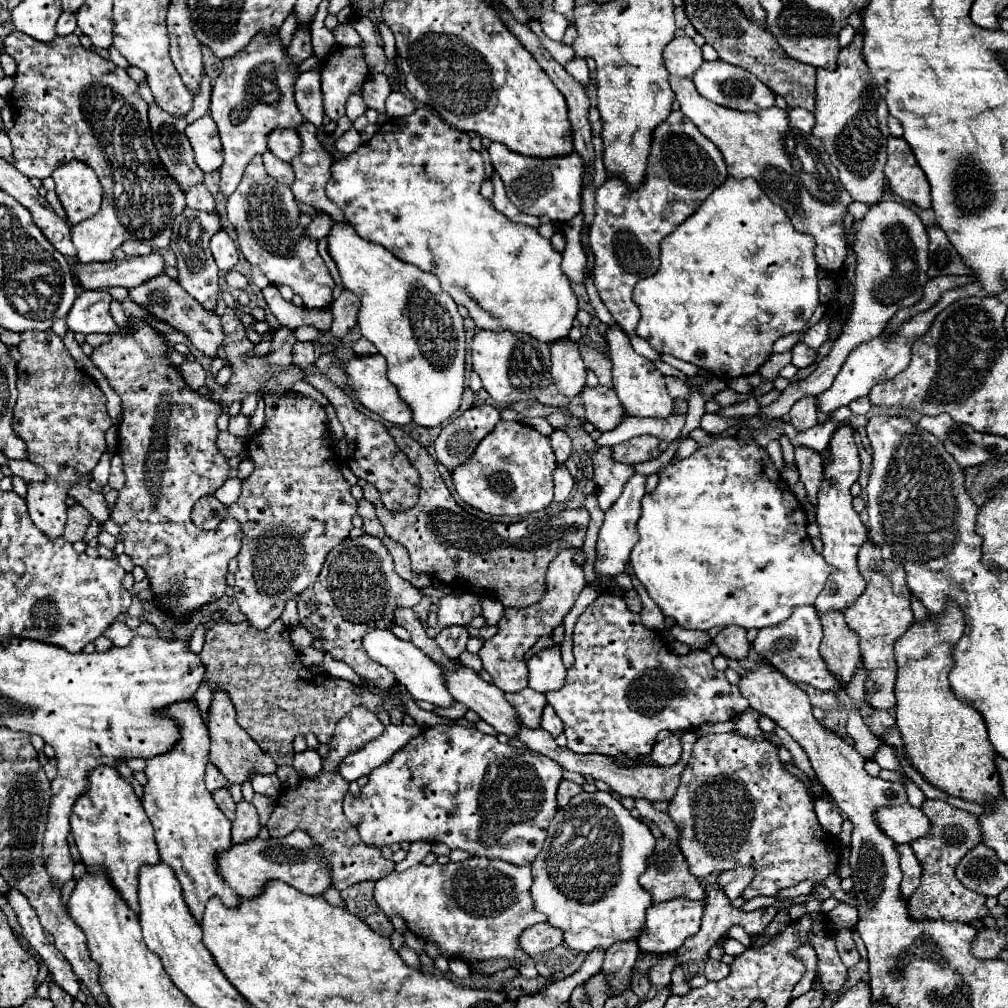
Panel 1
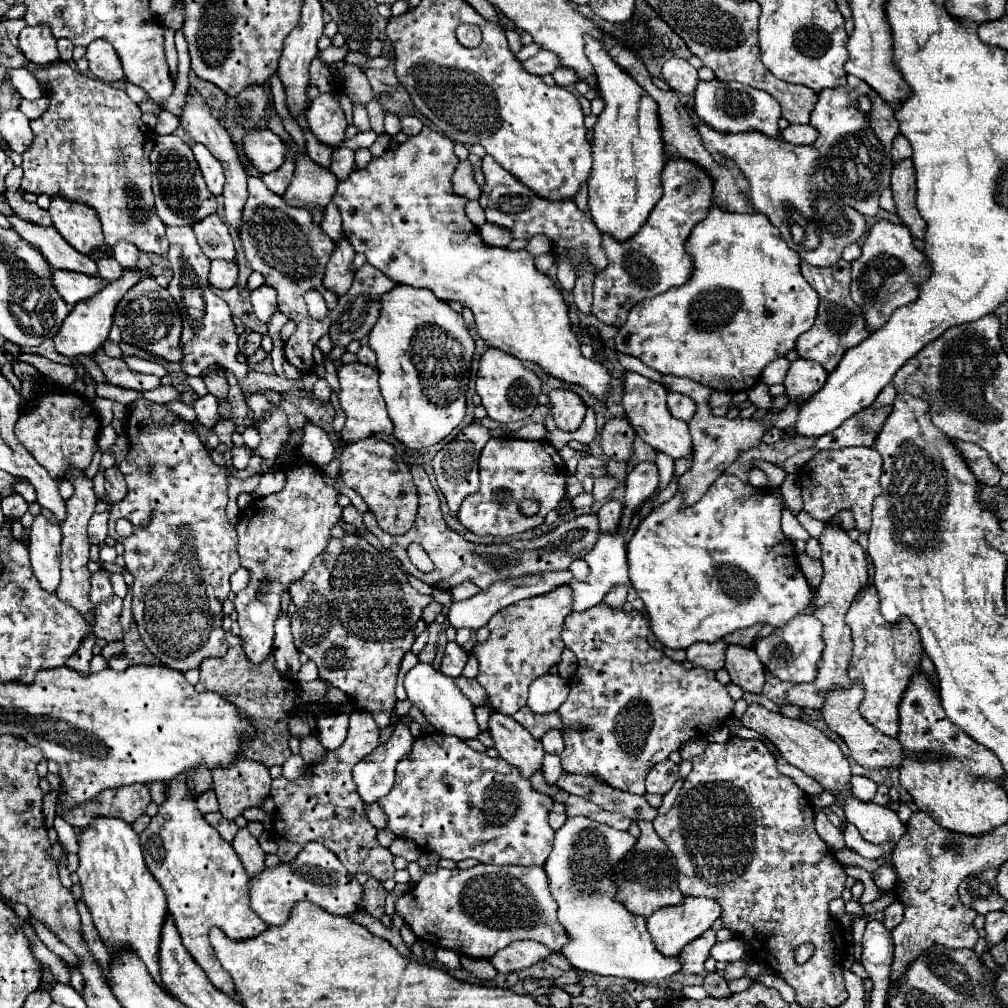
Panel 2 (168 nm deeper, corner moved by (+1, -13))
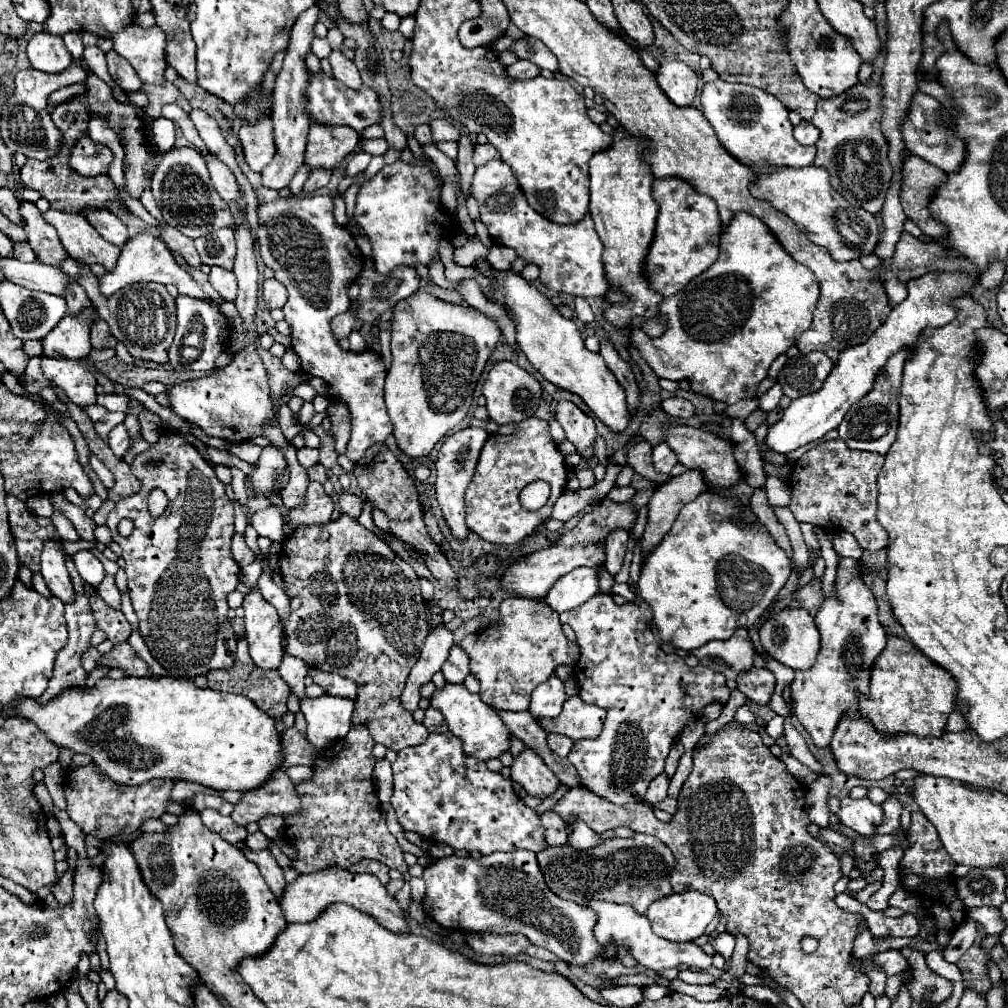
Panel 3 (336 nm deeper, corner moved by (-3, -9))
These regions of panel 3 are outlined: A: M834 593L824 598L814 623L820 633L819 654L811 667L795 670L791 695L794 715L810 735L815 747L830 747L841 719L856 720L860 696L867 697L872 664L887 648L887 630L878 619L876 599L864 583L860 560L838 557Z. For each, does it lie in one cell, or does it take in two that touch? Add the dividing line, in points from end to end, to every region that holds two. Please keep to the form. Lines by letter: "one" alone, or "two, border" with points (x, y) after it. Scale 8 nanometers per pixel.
A: one

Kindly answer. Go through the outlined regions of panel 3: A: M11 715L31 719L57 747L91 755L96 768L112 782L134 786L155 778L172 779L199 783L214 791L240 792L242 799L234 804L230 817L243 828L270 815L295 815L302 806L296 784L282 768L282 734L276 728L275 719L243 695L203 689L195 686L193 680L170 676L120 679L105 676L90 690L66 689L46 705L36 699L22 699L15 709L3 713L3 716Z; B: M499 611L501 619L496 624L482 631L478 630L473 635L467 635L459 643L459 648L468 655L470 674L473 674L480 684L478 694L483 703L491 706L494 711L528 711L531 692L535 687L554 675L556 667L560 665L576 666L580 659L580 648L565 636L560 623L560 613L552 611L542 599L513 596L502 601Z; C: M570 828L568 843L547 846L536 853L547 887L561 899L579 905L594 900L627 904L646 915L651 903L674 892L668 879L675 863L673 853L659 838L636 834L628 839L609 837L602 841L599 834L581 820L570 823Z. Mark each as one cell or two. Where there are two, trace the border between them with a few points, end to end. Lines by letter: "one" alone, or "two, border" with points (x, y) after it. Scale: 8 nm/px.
A: two, border (282, 769), (279, 768), (260, 786), (246, 790), (242, 794)
B: one
C: two, border (568, 842), (578, 850), (590, 849), (603, 842)

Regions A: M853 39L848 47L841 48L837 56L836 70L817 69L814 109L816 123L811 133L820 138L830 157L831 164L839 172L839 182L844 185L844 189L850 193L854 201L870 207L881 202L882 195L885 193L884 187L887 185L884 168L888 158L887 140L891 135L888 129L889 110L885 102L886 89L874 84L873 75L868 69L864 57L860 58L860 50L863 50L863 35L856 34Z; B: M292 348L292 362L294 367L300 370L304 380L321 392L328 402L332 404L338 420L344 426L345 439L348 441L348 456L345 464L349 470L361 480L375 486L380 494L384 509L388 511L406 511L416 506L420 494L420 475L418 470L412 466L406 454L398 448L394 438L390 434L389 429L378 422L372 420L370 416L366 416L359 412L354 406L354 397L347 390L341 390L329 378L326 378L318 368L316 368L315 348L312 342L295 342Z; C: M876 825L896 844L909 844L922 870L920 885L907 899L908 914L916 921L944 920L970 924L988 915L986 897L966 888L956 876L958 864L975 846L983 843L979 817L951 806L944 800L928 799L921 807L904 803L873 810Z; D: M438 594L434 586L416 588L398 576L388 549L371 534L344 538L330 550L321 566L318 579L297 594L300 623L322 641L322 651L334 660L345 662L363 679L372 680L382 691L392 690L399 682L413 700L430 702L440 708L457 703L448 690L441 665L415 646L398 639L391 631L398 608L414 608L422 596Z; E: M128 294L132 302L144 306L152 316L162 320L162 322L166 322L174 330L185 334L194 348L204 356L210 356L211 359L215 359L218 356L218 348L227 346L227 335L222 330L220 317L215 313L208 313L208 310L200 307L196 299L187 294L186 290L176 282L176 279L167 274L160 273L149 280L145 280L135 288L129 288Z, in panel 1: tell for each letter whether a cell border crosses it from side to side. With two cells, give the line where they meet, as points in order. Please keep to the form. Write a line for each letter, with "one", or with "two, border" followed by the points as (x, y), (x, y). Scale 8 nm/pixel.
A: one
B: one
C: two, border (921, 807), (921, 811), (929, 822), (929, 829), (925, 835), (917, 837), (908, 843)
D: two, border (390, 630), (373, 629), (362, 639), (362, 646), (375, 661), (384, 665), (397, 681)
E: one

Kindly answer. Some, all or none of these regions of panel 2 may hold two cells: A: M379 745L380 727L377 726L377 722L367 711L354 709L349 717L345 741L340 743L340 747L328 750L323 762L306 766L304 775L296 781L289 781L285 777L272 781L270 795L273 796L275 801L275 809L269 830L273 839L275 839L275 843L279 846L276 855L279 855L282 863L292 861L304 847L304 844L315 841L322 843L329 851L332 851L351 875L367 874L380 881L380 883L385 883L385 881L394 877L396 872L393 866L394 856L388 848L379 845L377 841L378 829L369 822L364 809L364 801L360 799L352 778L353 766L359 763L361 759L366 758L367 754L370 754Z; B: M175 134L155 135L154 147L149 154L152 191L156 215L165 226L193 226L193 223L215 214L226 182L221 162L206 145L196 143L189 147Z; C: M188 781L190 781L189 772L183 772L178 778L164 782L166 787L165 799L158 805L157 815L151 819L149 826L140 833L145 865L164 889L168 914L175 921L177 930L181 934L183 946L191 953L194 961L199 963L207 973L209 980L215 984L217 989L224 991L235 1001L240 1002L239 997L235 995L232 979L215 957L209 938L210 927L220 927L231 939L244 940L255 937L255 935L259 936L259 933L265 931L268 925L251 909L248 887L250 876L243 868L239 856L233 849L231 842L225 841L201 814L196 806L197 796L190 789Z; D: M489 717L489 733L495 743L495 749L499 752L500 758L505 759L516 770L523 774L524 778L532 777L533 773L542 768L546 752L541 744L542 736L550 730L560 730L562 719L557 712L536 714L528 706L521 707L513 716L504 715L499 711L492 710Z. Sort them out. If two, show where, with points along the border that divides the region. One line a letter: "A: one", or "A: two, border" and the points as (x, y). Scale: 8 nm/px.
A: one
B: two, border (192, 148), (192, 154), (206, 184), (206, 188), (218, 197)
C: one
D: two, border (513, 716), (531, 735), (539, 740)

